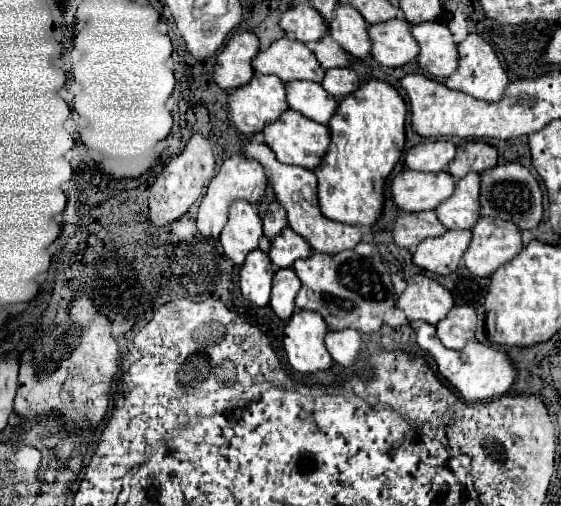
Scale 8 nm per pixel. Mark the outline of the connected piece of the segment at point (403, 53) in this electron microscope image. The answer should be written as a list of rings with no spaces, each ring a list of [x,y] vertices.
[[[389,19],[385,23],[369,25],[373,41],[371,55],[385,67],[401,67],[417,59],[419,45],[411,35],[411,25],[405,19]]]

